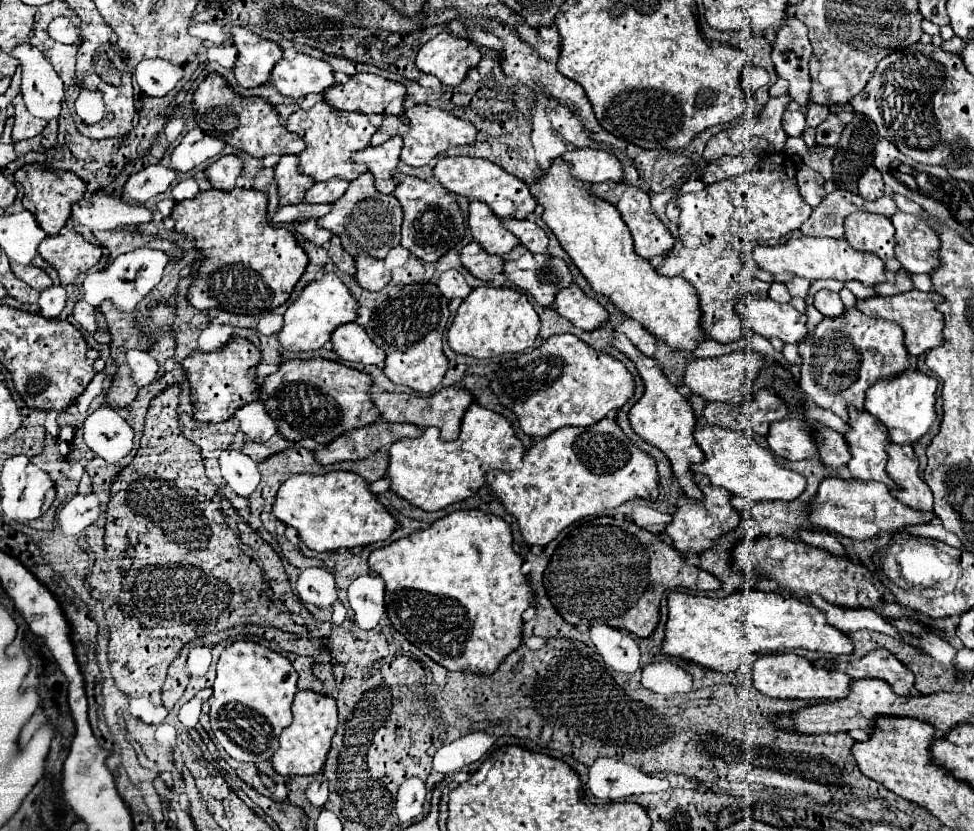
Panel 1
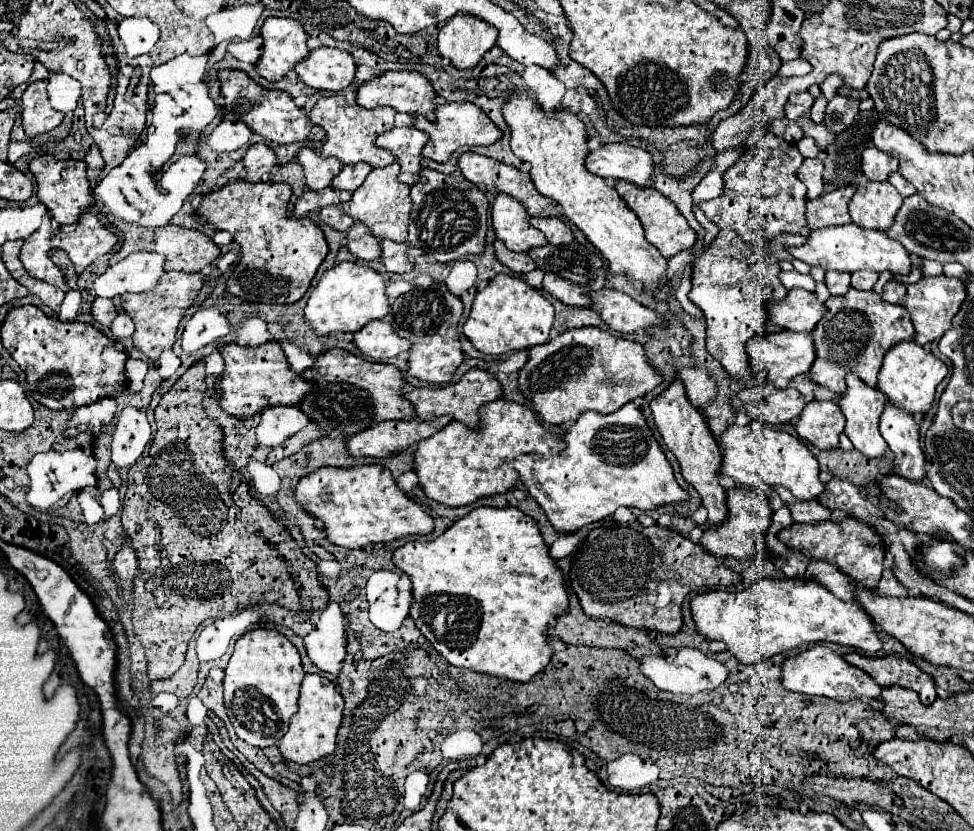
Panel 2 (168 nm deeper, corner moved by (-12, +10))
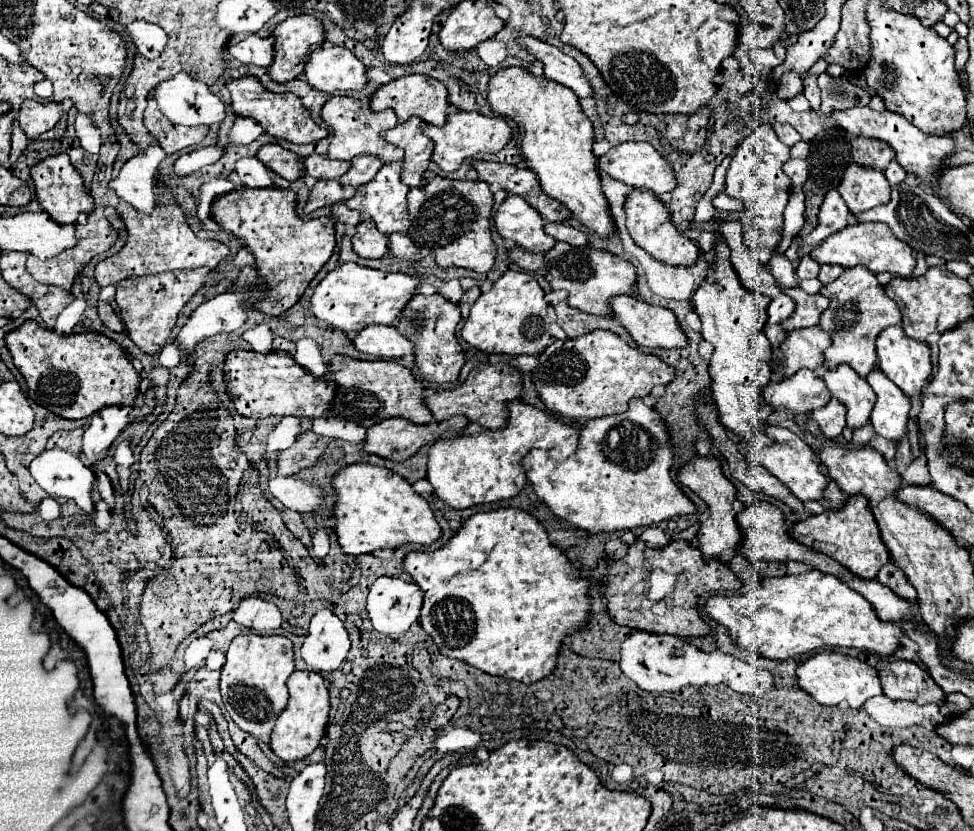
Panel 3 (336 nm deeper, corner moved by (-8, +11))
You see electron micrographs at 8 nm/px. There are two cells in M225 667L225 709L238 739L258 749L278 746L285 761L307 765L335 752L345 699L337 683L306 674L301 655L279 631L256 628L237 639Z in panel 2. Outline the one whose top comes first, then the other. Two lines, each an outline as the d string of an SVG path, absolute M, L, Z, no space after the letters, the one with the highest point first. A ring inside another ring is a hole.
M256 628L248 630L237 639L233 654L225 667L225 709L227 717L235 729L238 739L258 749L278 746L279 740L285 736L293 715L299 709L298 699L305 671L302 667L301 655L291 640L279 631Z
M305 674L298 699L299 709L289 724L285 736L279 740L278 749L285 761L307 765L328 758L335 752L337 732L341 728L345 699L337 683L321 675Z

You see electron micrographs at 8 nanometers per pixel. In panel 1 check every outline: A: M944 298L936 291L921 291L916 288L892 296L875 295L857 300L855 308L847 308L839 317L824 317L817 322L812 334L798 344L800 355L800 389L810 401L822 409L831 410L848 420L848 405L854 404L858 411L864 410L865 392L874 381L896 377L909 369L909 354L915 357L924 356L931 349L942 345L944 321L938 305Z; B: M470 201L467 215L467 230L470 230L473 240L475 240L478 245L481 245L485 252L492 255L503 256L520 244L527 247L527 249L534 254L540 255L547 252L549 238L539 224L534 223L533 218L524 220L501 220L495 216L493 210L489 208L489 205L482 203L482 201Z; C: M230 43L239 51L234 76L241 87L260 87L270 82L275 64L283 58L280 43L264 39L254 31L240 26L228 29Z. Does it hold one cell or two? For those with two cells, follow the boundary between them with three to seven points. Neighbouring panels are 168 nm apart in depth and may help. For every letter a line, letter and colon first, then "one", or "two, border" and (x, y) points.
A: two, border (855, 307), (869, 316), (894, 321), (903, 331), (903, 344), (909, 353)
B: two, border (502, 220), (501, 223), (520, 243)
C: one

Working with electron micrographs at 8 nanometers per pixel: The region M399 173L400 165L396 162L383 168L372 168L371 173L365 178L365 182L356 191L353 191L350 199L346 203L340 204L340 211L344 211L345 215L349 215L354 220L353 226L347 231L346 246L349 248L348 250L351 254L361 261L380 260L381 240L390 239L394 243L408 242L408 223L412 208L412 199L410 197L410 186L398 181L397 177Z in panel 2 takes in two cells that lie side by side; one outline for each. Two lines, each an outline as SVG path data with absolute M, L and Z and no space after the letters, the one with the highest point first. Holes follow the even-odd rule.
M391 163L383 168L372 168L356 191L353 191L346 203L340 204L340 211L360 222L369 229L370 234L379 241L390 239L394 243L408 242L408 223L412 208L410 186L400 183L397 177L400 173L399 163Z
M354 222L346 237L348 250L357 259L370 262L380 260L380 241L370 234L369 229L360 222Z

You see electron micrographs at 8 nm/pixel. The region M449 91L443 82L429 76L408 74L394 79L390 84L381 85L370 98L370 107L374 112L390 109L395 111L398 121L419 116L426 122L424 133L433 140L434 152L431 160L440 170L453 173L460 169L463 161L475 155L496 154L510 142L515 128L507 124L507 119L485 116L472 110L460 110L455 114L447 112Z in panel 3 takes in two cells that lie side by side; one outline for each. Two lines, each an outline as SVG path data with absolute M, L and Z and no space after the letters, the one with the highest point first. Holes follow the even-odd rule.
M408 74L394 79L390 84L381 85L370 98L370 107L374 112L390 109L395 111L398 121L409 120L412 116L419 116L426 125L441 127L447 123L449 112L449 91L443 82L429 76Z
M460 110L448 115L447 123L441 127L426 125L424 133L433 140L434 152L431 160L437 164L440 170L453 173L460 169L463 161L475 155L496 154L510 142L515 128L507 124L507 119L493 116L485 116L472 110Z

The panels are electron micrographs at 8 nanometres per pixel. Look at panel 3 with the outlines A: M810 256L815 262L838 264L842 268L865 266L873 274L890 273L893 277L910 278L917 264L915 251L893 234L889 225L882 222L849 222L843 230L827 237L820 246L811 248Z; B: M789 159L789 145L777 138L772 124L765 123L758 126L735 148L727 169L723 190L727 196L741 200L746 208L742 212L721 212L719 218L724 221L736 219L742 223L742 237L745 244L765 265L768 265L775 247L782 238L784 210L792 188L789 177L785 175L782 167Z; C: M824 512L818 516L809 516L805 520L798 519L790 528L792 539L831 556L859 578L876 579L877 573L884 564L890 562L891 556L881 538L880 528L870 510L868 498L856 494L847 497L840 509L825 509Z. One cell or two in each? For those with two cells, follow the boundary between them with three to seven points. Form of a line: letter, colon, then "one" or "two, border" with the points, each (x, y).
A: one
B: one
C: one

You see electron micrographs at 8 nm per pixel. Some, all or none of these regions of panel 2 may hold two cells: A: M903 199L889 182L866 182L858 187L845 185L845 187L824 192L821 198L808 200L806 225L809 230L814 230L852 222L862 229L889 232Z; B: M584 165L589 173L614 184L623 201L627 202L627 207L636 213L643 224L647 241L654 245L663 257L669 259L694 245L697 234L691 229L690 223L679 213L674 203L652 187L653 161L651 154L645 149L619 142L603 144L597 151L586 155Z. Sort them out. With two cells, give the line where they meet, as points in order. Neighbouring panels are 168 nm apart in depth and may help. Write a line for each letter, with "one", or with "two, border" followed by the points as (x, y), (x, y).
A: two, border (858, 187), (848, 202), (848, 213), (852, 221)
B: two, border (612, 182), (615, 179), (623, 178), (635, 184), (651, 187)

